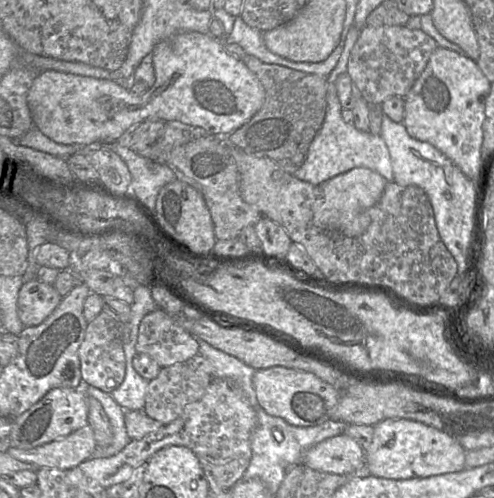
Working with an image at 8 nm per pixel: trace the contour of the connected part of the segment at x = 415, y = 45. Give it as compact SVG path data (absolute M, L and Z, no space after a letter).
M365 26L351 51L347 72L362 98L369 105L380 105L388 98L407 95L437 47L437 42L421 29Z

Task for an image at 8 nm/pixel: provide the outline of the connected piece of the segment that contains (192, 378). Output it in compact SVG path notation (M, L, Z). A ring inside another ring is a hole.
M187 362L162 367L157 377L148 383L143 411L163 425L169 424L182 414L187 405L202 398L211 381L211 375L193 370Z

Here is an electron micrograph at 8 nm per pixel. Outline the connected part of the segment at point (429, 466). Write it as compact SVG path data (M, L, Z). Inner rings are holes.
M386 419L373 426L373 438L365 451L370 475L388 479L423 478L459 472L465 467L466 450L450 435L408 419Z

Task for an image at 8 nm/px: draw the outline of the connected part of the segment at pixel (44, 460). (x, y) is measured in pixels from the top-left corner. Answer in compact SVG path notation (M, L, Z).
M89 424L69 435L31 449L10 447L6 452L13 458L36 468L70 469L92 458L96 442Z

